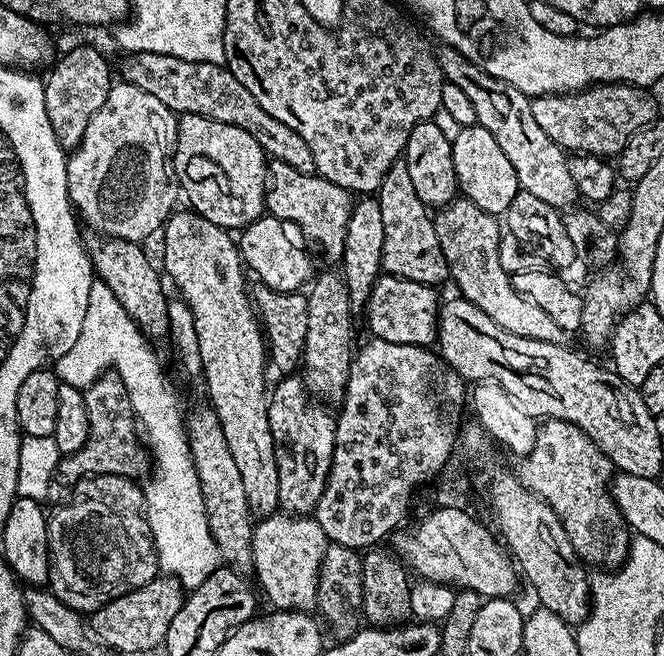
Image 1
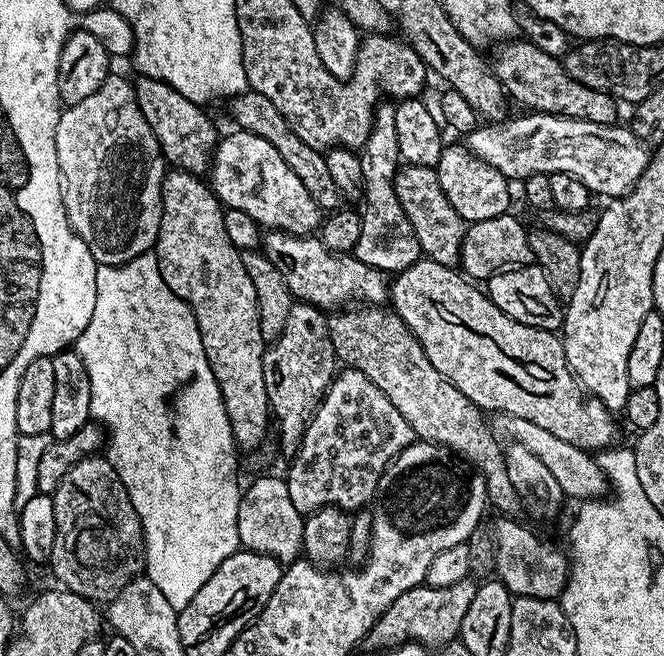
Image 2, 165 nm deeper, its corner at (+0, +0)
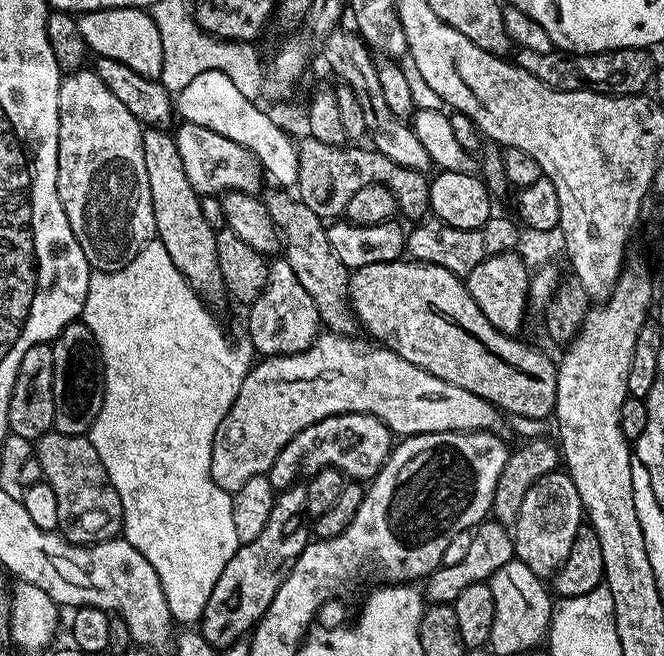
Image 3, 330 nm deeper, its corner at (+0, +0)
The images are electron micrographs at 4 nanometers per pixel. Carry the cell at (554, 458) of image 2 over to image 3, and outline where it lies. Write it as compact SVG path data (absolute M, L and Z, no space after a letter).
M325 331L298 354L253 363L234 406L214 434L210 474L222 490L234 494L250 478L265 475L290 438L327 416L369 412L400 438L427 432L487 432L502 419L498 409L478 394L442 382L388 348L359 348L354 341L352 336Z

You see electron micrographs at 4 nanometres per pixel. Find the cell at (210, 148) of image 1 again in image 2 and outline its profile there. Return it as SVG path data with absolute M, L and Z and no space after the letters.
M143 75L135 79L133 88L139 110L149 123L150 130L154 130L160 144L160 154L173 169L180 170L185 167L184 156L190 155L192 148L201 148L205 154L215 149L218 143L216 128L201 105L190 102L190 98L182 98L182 94L174 90L174 86Z

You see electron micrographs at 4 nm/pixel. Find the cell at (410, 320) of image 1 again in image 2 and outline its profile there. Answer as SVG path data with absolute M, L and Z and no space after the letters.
M268 230L262 236L262 251L270 262L274 262L288 291L297 301L313 304L321 310L340 310L353 302L364 306L389 303L390 280L385 273L374 266L366 266L366 262L358 262L354 254L331 252L315 235L295 236L289 232Z

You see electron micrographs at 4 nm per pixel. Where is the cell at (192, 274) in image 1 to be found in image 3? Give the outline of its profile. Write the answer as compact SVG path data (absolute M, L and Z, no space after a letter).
M148 126L144 128L142 154L146 157L146 178L150 178L150 198L154 206L156 236L166 246L170 262L186 278L186 282L205 301L225 299L222 270L218 268L217 231L203 218L201 197L190 186L186 170L182 170L182 158L178 154L176 137L166 133L163 127Z

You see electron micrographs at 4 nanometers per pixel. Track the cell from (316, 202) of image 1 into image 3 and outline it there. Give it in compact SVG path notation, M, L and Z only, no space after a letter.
M181 123L181 128L174 132L178 154L182 158L182 170L186 170L186 178L190 178L190 186L203 196L217 196L226 192L259 193L260 183L266 176L261 169L258 158L250 149L232 142L204 126Z

